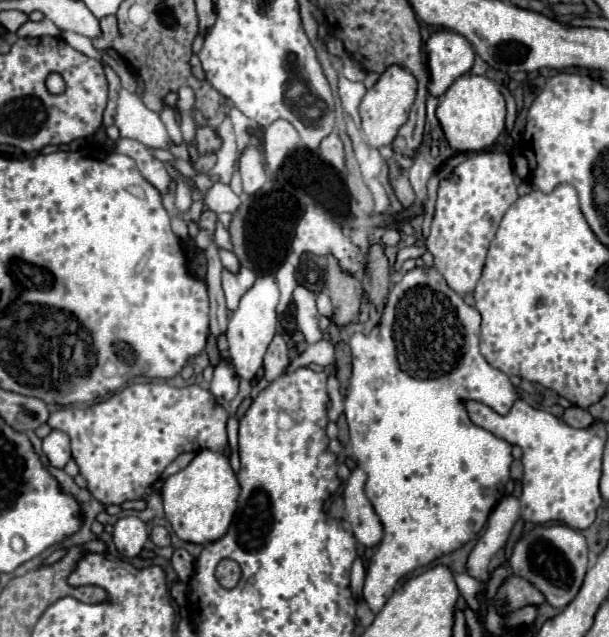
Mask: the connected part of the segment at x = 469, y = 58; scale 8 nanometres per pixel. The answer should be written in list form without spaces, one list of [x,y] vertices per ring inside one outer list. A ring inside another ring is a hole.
[[[436,31],[426,41],[430,87],[428,93],[442,95],[460,75],[466,75],[474,65],[474,49],[456,31]]]

